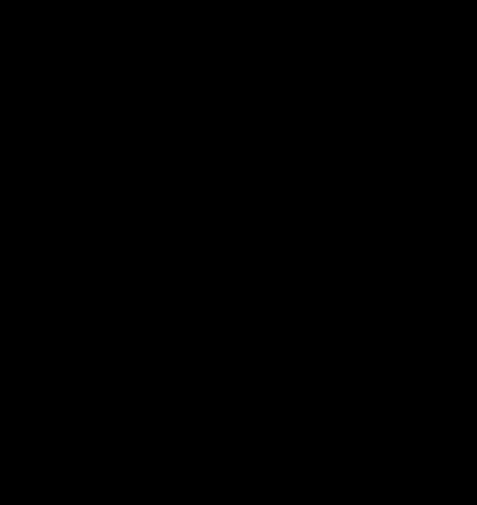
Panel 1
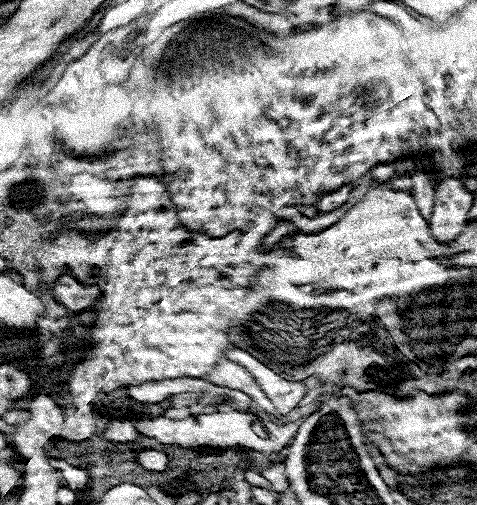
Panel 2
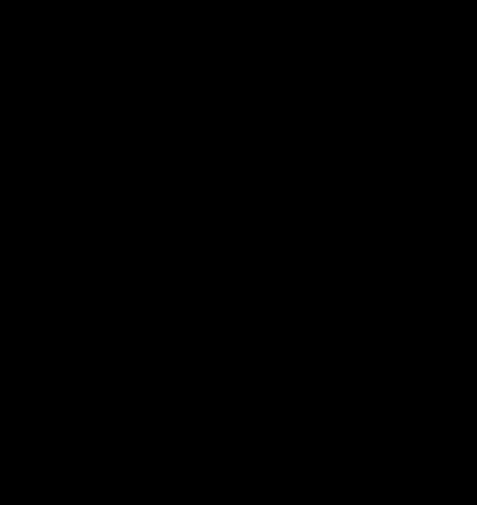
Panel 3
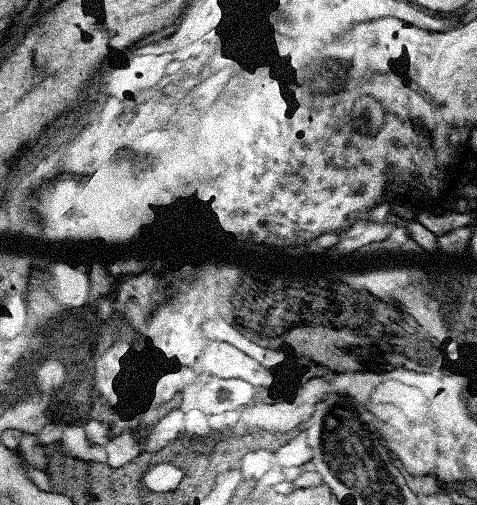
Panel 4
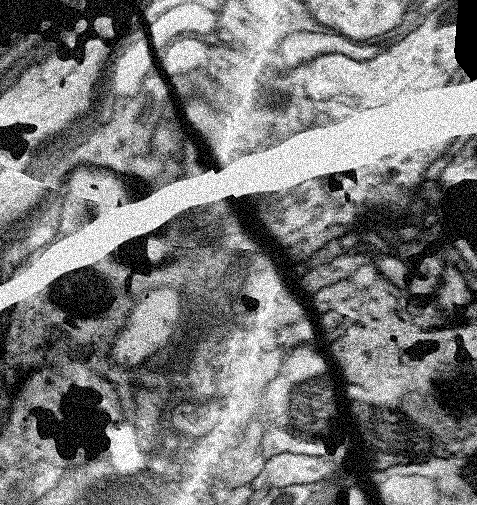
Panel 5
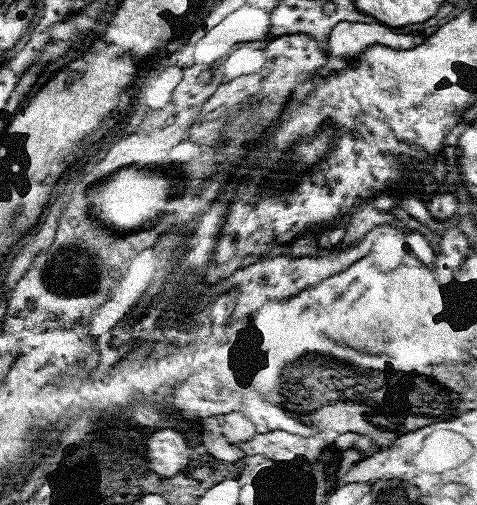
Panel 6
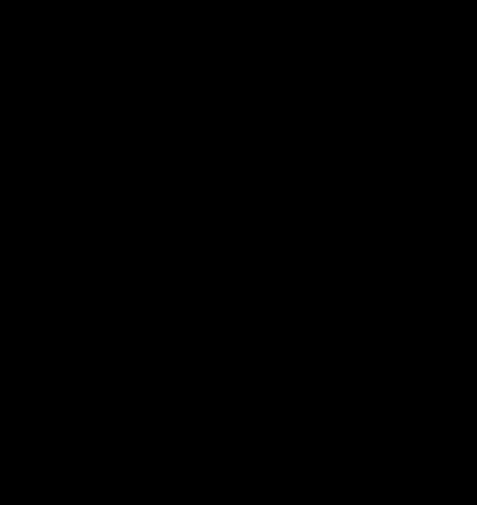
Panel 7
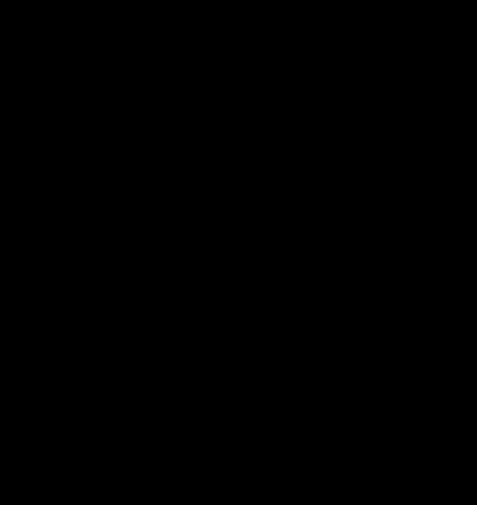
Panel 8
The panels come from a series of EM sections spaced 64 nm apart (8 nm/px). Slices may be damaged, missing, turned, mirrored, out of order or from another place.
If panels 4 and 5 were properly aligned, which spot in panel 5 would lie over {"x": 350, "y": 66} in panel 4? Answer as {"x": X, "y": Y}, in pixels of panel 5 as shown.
{"x": 292, "y": 93}

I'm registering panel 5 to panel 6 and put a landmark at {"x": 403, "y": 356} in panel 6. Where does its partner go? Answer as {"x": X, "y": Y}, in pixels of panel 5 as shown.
{"x": 377, "y": 392}

